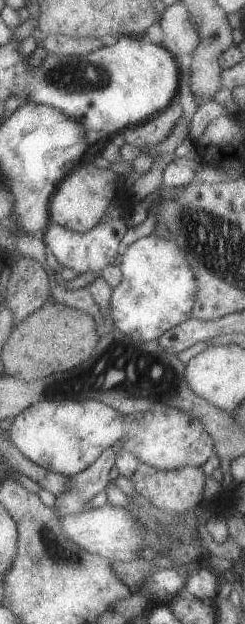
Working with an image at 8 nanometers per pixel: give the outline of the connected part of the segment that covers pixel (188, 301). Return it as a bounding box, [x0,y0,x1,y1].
[110,234,198,342]

